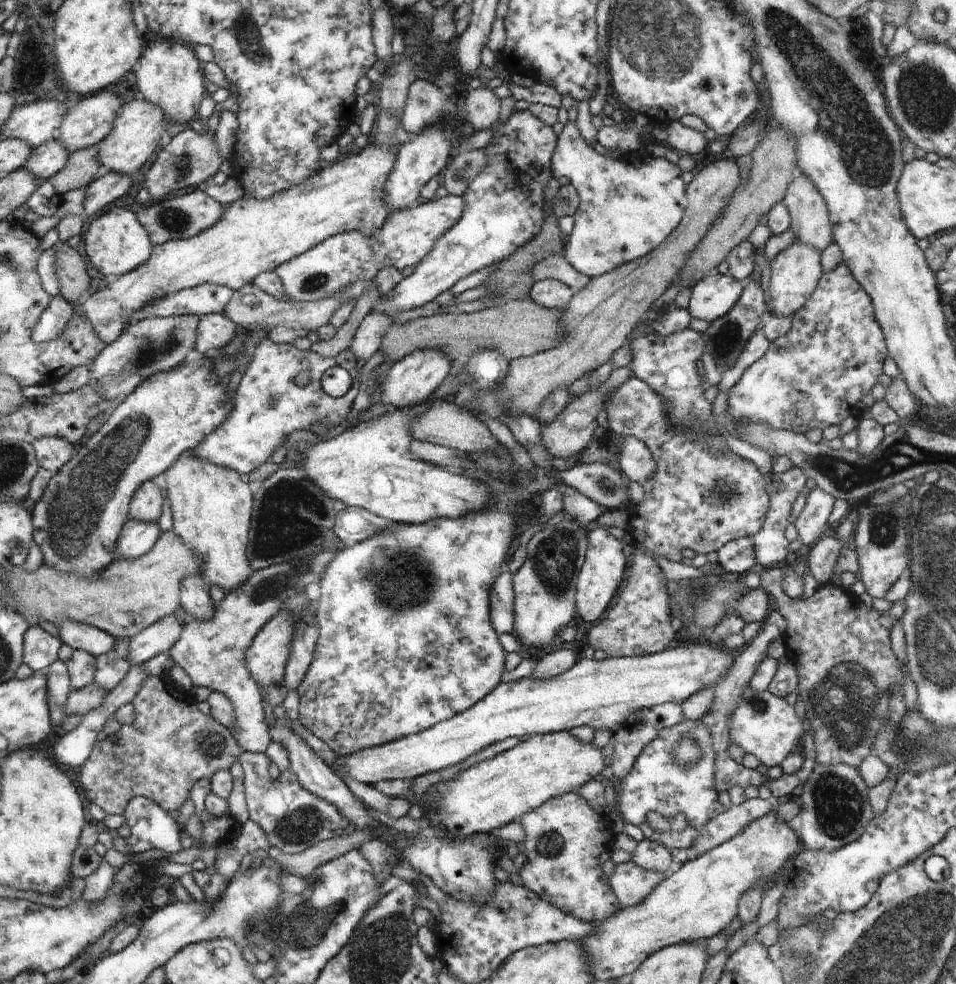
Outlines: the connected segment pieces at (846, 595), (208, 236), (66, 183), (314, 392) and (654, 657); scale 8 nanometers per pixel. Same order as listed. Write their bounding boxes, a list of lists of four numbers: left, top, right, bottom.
[[754,566,904,769],[80,141,399,345],[48,146,107,196],[192,338,359,476],[332,641,734,786]]

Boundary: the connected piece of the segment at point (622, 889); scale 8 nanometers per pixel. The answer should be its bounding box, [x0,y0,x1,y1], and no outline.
[609,859,681,908]

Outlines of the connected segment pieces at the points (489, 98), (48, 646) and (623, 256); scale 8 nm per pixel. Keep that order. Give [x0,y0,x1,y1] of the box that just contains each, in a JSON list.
[[463,87,501,131],[23,625,62,672],[551,121,687,278]]

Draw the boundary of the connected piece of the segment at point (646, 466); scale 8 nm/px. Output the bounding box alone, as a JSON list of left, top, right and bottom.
[618,435,657,484]

